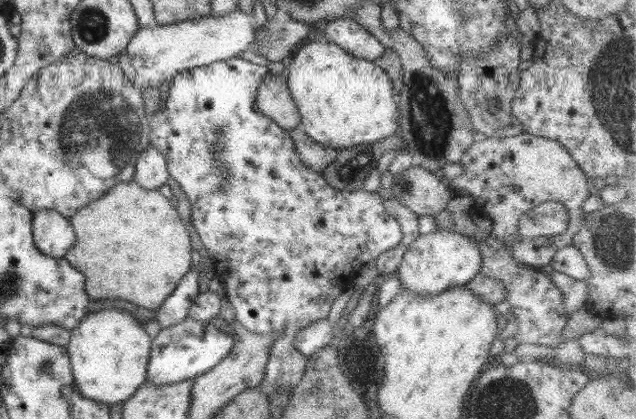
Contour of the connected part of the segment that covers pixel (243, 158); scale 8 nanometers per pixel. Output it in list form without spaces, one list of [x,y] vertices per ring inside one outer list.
[[[241,55],[180,72],[180,74],[172,77],[169,95],[162,102],[161,109],[150,117],[151,122],[149,124],[151,131],[150,144],[165,156],[169,176],[180,184],[182,191],[186,193],[186,197],[192,204],[192,215],[190,215],[192,225],[194,225],[194,229],[209,257],[214,259],[214,276],[225,283],[225,297],[234,308],[235,321],[240,322],[242,327],[252,333],[262,335],[275,333],[277,335],[277,338],[272,342],[265,377],[260,385],[262,393],[270,401],[269,397],[276,391],[283,391],[292,386],[296,387],[304,375],[307,360],[304,355],[295,349],[298,332],[308,327],[313,321],[326,318],[334,300],[354,285],[360,267],[366,265],[368,261],[375,261],[381,253],[397,246],[401,242],[403,233],[398,221],[385,211],[383,198],[378,194],[378,191],[368,192],[362,188],[354,191],[340,191],[332,187],[323,178],[321,172],[316,172],[301,162],[289,130],[280,127],[276,122],[272,122],[272,119],[264,116],[262,112],[256,111],[258,87],[269,75],[270,72],[266,66],[244,60]]]

